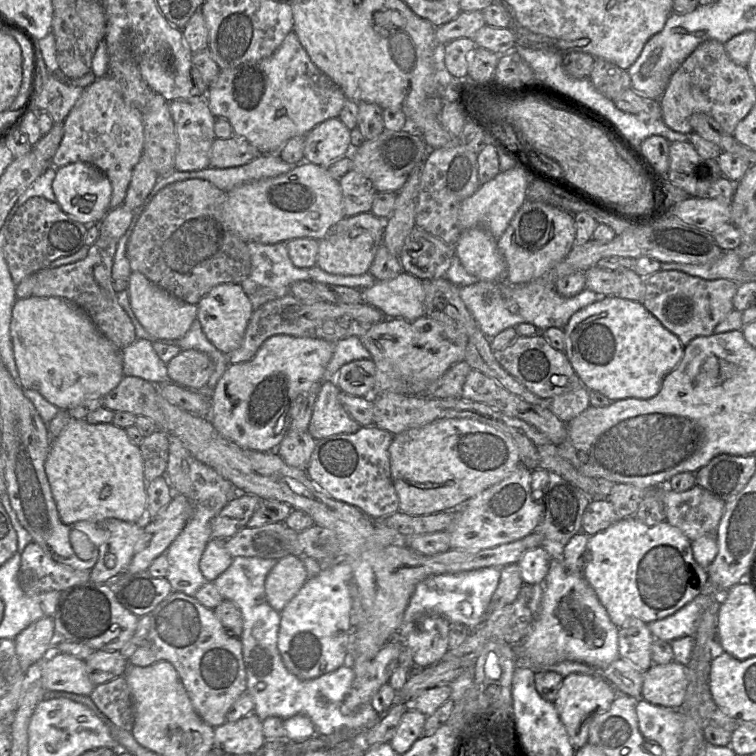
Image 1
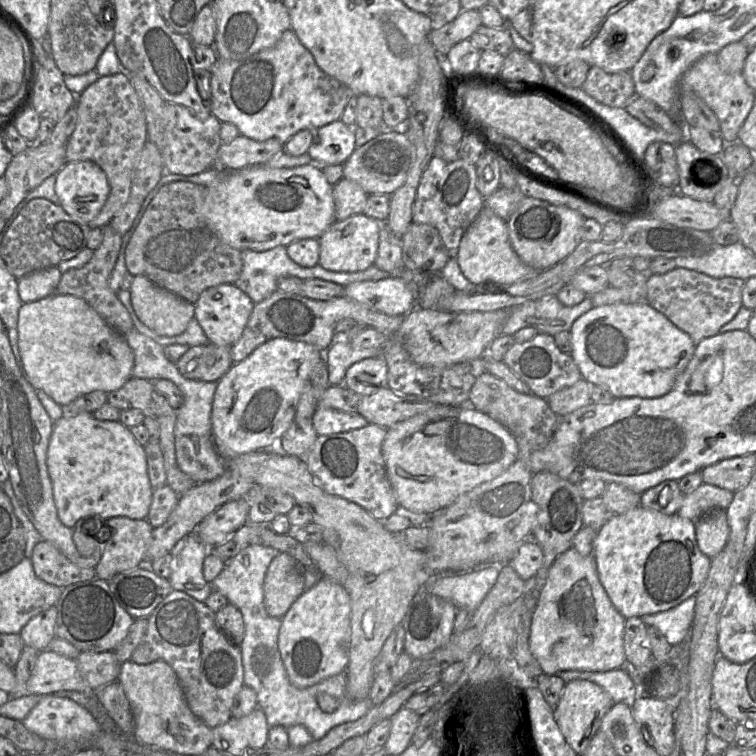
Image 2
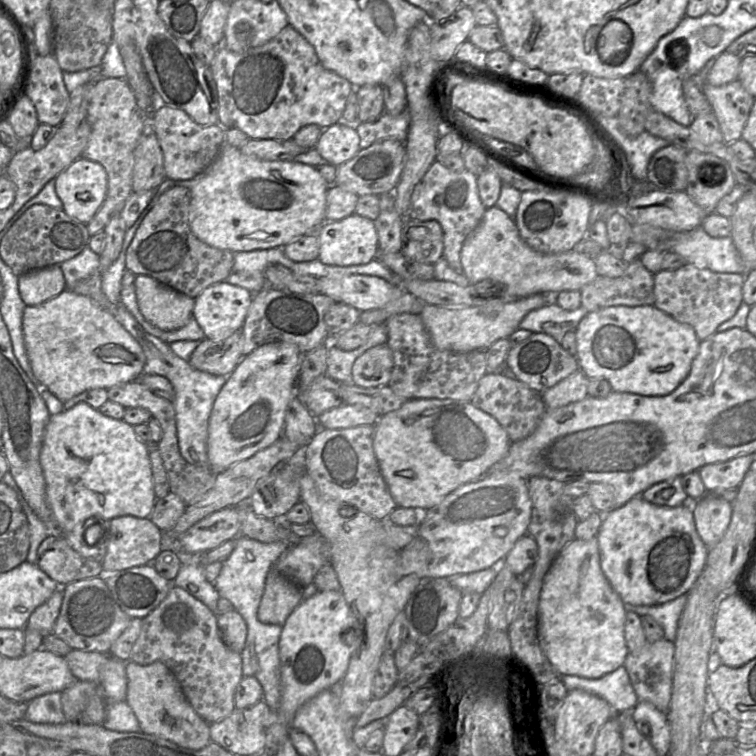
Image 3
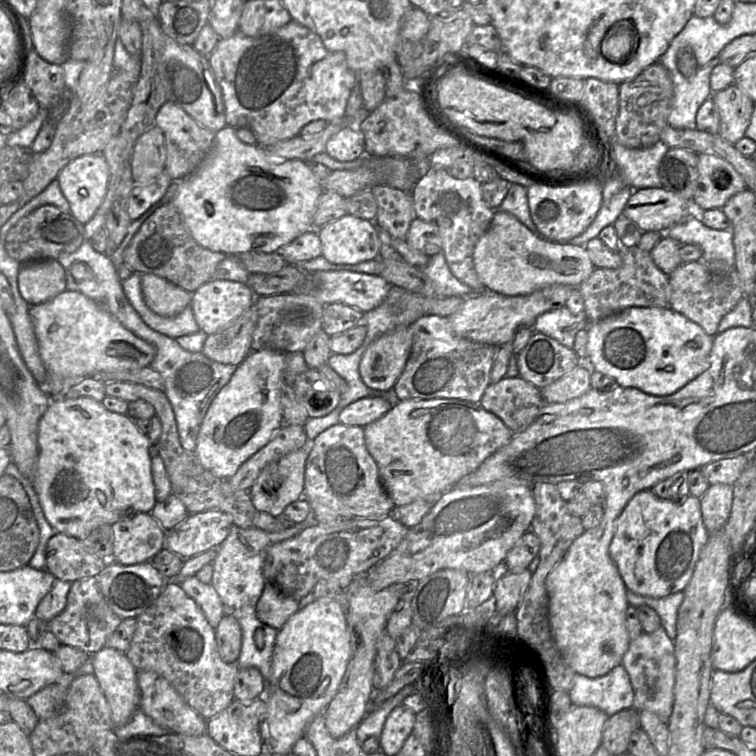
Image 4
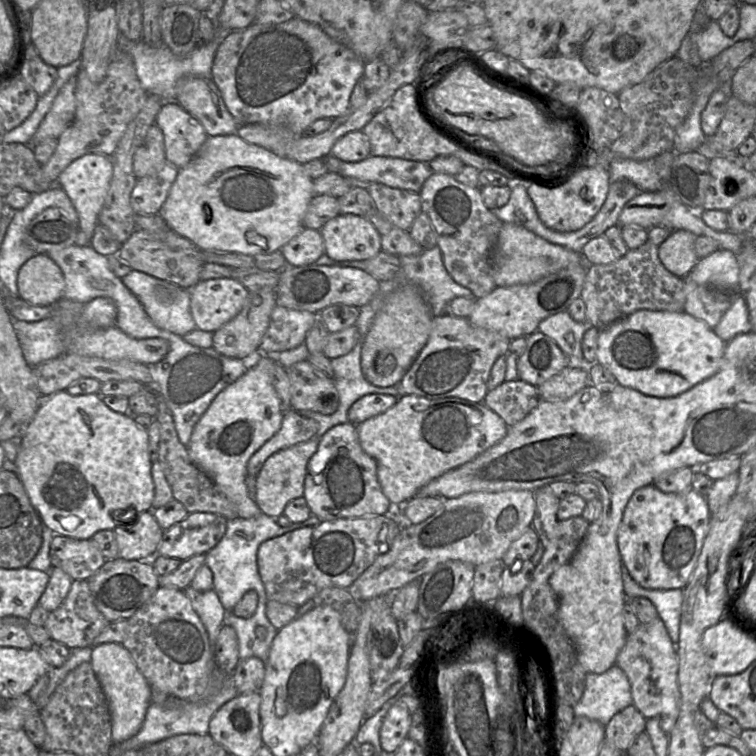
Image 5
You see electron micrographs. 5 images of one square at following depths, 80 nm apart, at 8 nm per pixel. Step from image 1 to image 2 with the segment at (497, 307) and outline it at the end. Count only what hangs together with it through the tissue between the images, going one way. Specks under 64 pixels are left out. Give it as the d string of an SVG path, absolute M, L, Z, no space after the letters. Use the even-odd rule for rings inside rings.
M546 295L510 309L501 333L514 335L524 327L534 327L539 333L554 336L562 331L570 331L573 323L593 307L589 296L569 307L563 305L555 295Z

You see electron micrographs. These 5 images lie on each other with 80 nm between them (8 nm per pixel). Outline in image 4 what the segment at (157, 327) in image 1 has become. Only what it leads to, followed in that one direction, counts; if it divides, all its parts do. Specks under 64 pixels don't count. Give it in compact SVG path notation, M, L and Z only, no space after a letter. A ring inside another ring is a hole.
M153 274L141 275L141 291L147 307L162 317L175 317L191 305L190 293Z

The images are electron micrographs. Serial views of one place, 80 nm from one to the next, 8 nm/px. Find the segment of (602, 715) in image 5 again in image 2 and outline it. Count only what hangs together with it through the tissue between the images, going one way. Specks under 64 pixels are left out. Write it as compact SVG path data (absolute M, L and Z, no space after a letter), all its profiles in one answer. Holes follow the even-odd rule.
M626 668L611 671L577 671L566 670L559 674L564 683L573 680L589 680L604 689L614 703L624 703L632 707L640 695L640 689L634 684Z

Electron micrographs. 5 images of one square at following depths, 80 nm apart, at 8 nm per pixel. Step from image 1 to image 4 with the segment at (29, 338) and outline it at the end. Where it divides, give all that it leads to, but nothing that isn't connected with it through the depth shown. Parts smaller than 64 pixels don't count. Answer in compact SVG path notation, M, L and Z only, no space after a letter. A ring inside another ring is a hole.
M65 290L51 301L29 307L38 353L50 378L80 378L149 367L156 348L136 337L106 307L85 295Z

